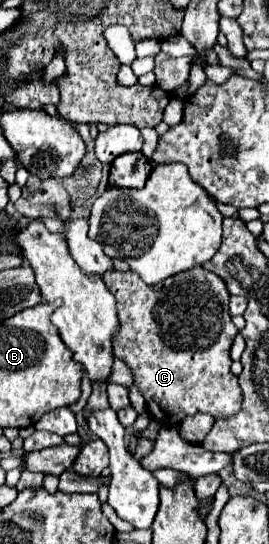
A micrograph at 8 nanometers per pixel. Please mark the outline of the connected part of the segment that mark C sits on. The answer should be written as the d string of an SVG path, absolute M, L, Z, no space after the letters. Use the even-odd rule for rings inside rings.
M196 266L192 270L166 278L160 284L148 286L132 270L108 270L102 280L116 296L118 306L120 332L114 338L114 356L132 370L134 386L142 392L146 400L146 410L154 420L164 422L166 426L178 426L184 418L192 414L204 412L212 414L214 418L228 418L240 412L240 384L238 376L234 376L230 370L230 348L238 334L238 328L228 314L230 294L226 290L226 284L216 274L204 270L202 266Z

